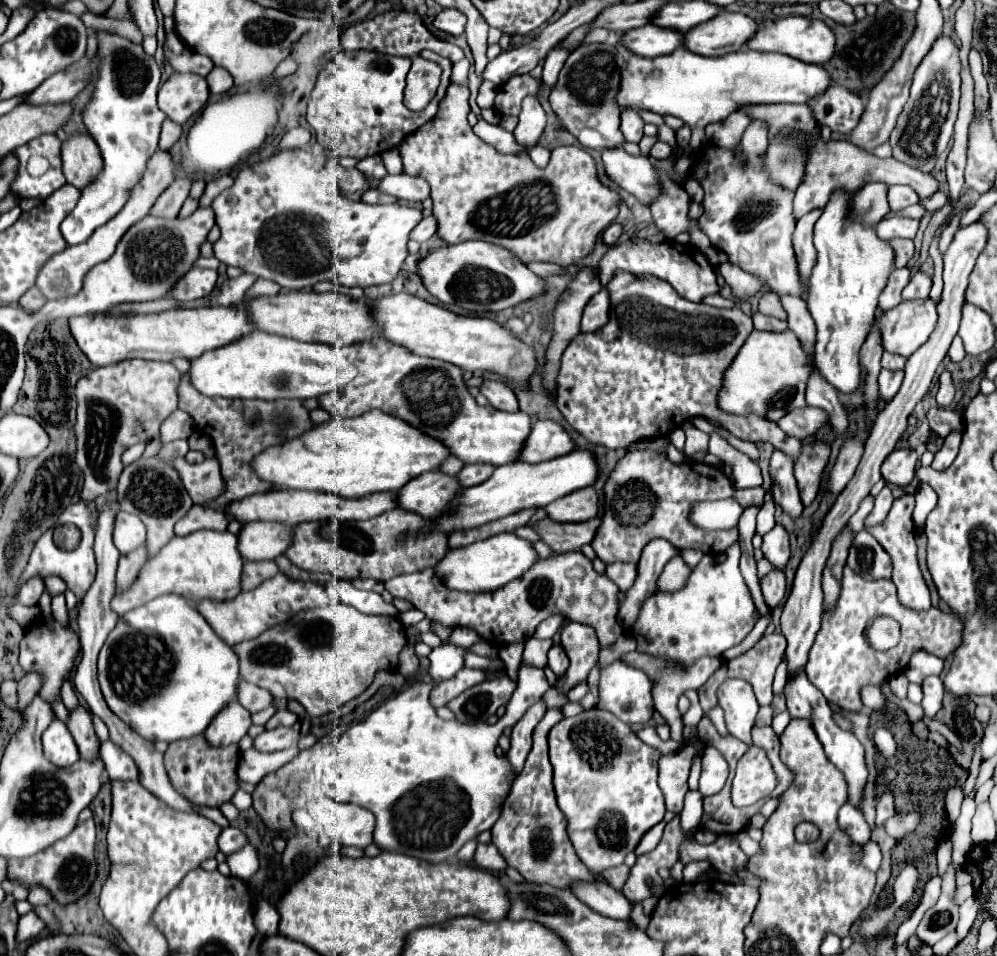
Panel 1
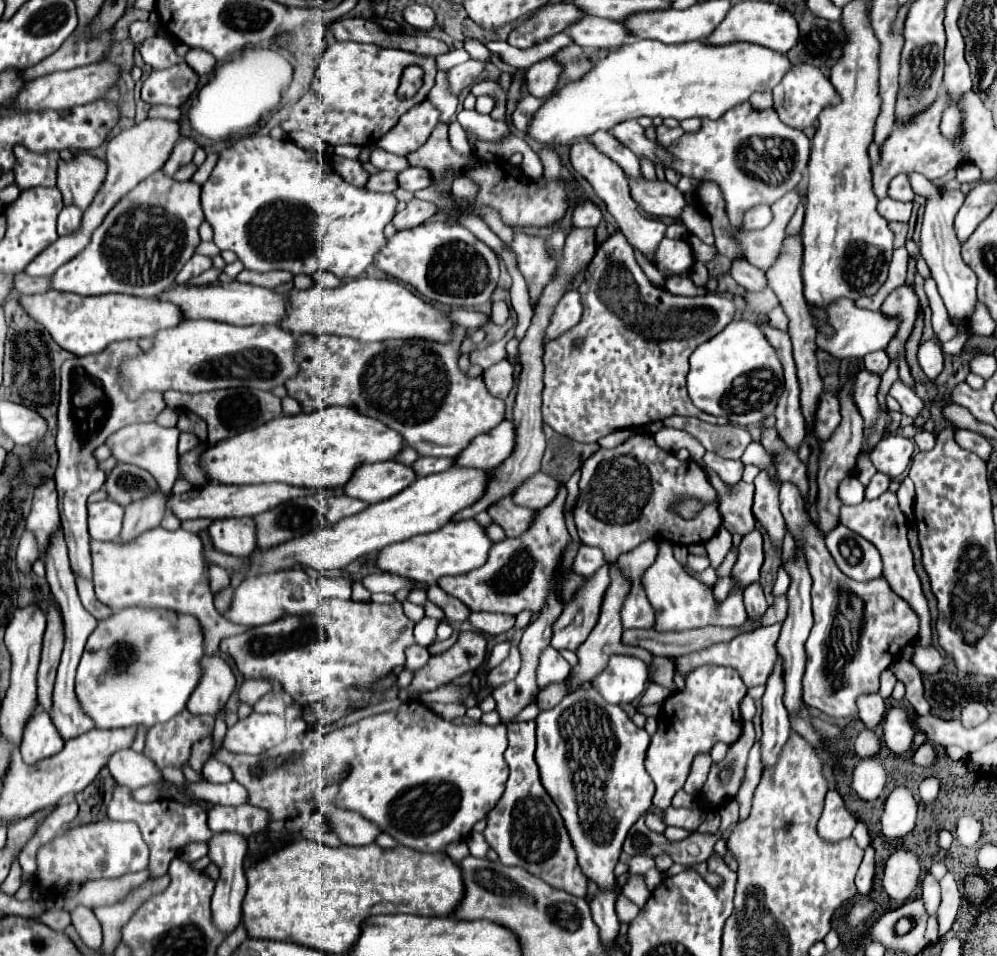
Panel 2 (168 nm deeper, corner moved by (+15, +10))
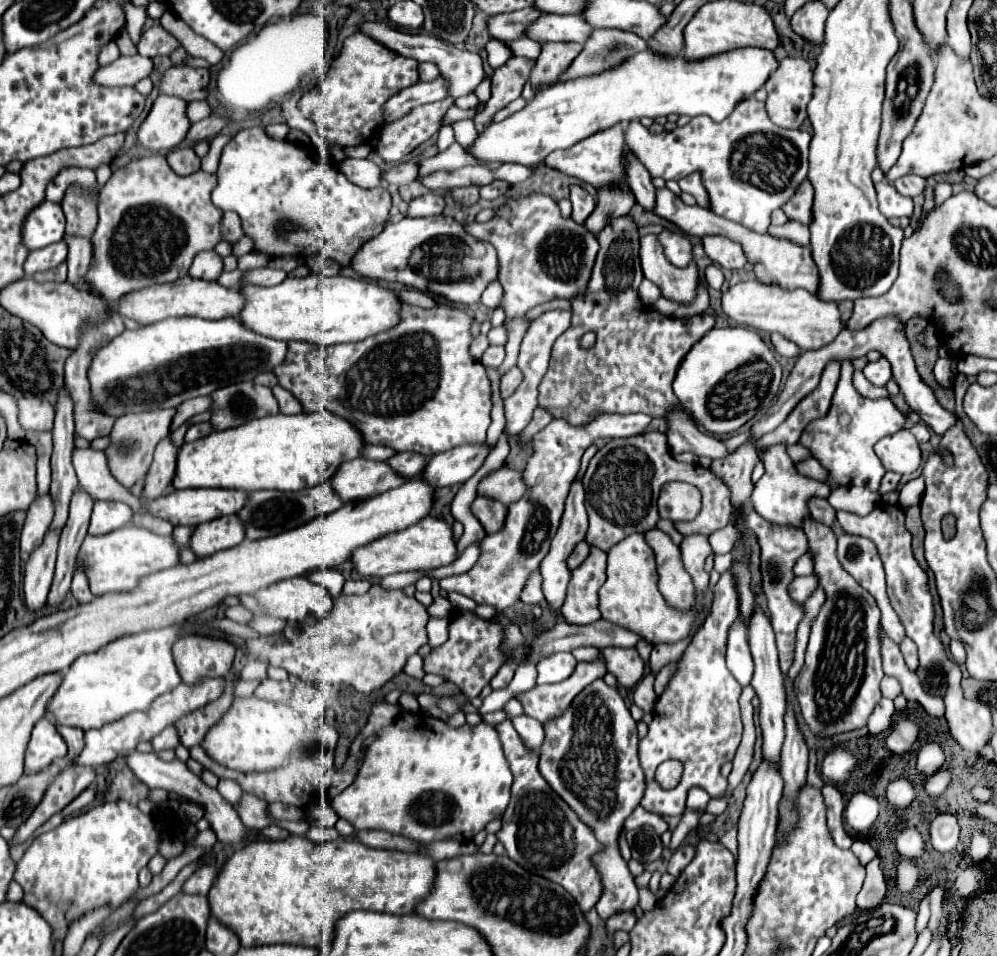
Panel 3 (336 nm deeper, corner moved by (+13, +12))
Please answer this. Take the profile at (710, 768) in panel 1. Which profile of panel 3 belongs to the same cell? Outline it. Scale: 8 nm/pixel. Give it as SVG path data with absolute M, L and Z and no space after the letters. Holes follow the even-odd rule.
M689 789L689 795L687 795L687 807L689 809L705 809L705 805L709 803L709 795L705 793L705 789Z

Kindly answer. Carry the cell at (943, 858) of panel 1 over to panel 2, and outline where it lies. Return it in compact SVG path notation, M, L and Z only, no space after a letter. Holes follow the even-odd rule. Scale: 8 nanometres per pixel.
M931 873L925 875L923 879L923 903L925 903L925 911L929 915L935 915L937 913L937 907L941 903L941 889L939 889L939 883L933 879Z

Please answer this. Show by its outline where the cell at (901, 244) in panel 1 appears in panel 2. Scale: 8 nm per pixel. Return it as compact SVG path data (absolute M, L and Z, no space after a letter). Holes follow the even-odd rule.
M889 223L889 227L895 233L895 247L903 247L907 237L907 223Z

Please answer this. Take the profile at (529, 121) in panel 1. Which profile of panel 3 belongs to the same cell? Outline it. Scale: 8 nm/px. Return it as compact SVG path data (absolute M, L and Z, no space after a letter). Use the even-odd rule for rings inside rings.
M543 43L541 47L541 55L537 57L529 77L535 93L555 85L579 51L583 51L581 43Z

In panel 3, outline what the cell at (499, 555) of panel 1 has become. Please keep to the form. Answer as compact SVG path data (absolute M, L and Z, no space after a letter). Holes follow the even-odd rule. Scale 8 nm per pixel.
M425 517L417 525L411 525L399 533L385 535L385 537L373 541L371 545L357 549L351 557L359 575L363 575L367 579L371 579L371 577L381 579L381 577L391 575L391 573L429 571L429 569L437 569L443 565L451 565L457 559L459 559L459 551L457 551L453 527L447 521L437 519L437 517Z

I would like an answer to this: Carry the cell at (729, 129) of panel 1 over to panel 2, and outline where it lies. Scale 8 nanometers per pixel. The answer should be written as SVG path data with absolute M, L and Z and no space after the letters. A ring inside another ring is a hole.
M741 103L741 105L733 107L733 111L727 111L721 119L717 119L717 121L703 119L701 125L703 125L701 129L695 133L684 133L668 150L661 147L657 141L647 139L645 129L635 119L619 123L617 127L611 129L611 135L615 139L619 139L625 147L629 147L635 155L649 159L653 165L661 163L665 169L675 169L681 175L695 177L701 181L715 181L721 187L729 223L735 227L741 227L743 215L749 209L753 209L757 205L769 205L771 207L775 201L779 201L785 193L793 191L801 183L807 161L809 161L811 141L807 139L807 135L803 131L797 131L793 127L785 127L777 119L777 113L773 109L763 109L763 111L755 109L753 111L751 103Z

